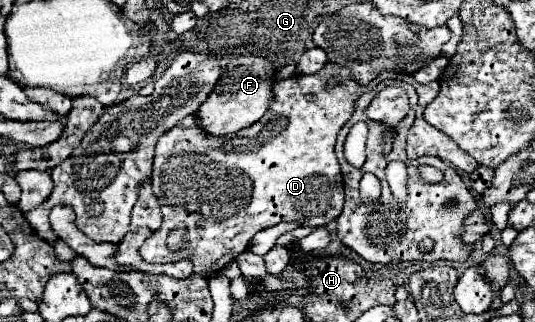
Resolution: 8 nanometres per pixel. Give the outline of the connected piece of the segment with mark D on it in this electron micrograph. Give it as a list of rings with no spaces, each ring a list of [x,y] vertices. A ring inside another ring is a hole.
[[[328,62],[328,64],[326,64],[320,72],[316,72],[316,74],[310,74],[310,76],[292,76],[292,78],[288,78],[288,80],[282,80],[282,82],[272,84],[272,96],[274,96],[274,100],[272,100],[270,108],[266,110],[266,114],[264,114],[256,124],[252,124],[252,126],[248,126],[248,128],[244,128],[244,130],[240,130],[240,132],[236,132],[236,134],[224,136],[224,138],[214,138],[214,136],[204,134],[204,132],[198,128],[196,116],[186,116],[186,118],[182,118],[172,130],[168,130],[168,132],[158,140],[158,144],[156,144],[156,152],[154,152],[154,174],[152,174],[152,176],[154,176],[154,182],[152,182],[154,194],[158,196],[158,202],[160,202],[160,206],[162,206],[164,220],[162,220],[162,226],[142,244],[140,256],[142,256],[146,262],[154,262],[154,264],[178,262],[178,260],[188,258],[188,260],[192,260],[192,264],[194,264],[194,274],[198,274],[198,276],[210,276],[212,272],[222,270],[222,268],[224,268],[228,262],[232,262],[240,252],[244,252],[244,250],[248,248],[252,236],[254,236],[256,232],[264,230],[264,228],[276,226],[276,224],[280,224],[280,222],[302,222],[302,224],[306,224],[306,226],[316,228],[316,226],[326,226],[330,220],[338,218],[340,212],[342,212],[342,206],[344,206],[344,184],[342,184],[340,164],[338,164],[336,154],[334,154],[336,136],[338,136],[338,132],[342,130],[342,126],[352,118],[356,100],[358,100],[364,92],[374,90],[374,86],[376,86],[378,82],[382,82],[382,80],[386,80],[386,78],[392,78],[392,76],[384,76],[384,72],[382,72],[372,84],[360,86],[360,84],[356,84],[352,78],[348,78],[348,72],[350,72],[348,68]],[[332,78],[338,78],[338,86],[328,88],[326,84],[328,84]],[[178,222],[188,222],[190,248],[188,248],[188,250],[182,250],[182,252],[178,252],[178,254],[174,254],[174,252],[170,252],[170,250],[166,248],[166,238],[168,238],[168,234],[172,232],[172,228],[174,228]]]

